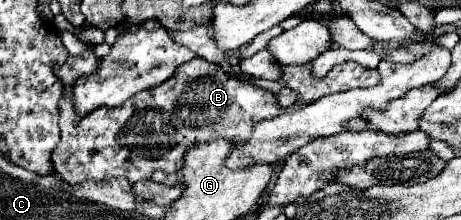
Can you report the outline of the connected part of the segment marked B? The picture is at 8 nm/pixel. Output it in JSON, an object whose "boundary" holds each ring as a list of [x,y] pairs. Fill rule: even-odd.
{"boundary":[[[86,43],[86,45],[88,47],[84,53],[76,55],[76,57],[70,55],[64,63],[54,65],[54,71],[64,85],[64,91],[62,91],[62,99],[58,103],[62,133],[60,133],[60,143],[52,155],[52,163],[56,167],[56,171],[60,173],[60,177],[68,183],[108,181],[108,179],[118,179],[118,177],[126,177],[126,179],[130,179],[130,183],[136,183],[140,179],[150,179],[154,171],[178,173],[184,165],[186,151],[192,149],[194,145],[210,143],[216,139],[230,139],[230,141],[242,143],[250,137],[250,133],[254,131],[254,127],[258,123],[286,113],[286,109],[280,105],[278,97],[272,95],[270,91],[260,89],[244,79],[238,79],[232,73],[226,73],[218,63],[196,57],[196,59],[184,63],[182,67],[178,67],[178,71],[168,81],[158,85],[158,89],[142,91],[142,93],[130,97],[120,107],[98,107],[98,109],[90,111],[88,115],[78,117],[74,113],[74,105],[72,105],[72,89],[80,77],[94,73],[100,65],[100,57],[94,53],[94,45],[92,43]]]}

